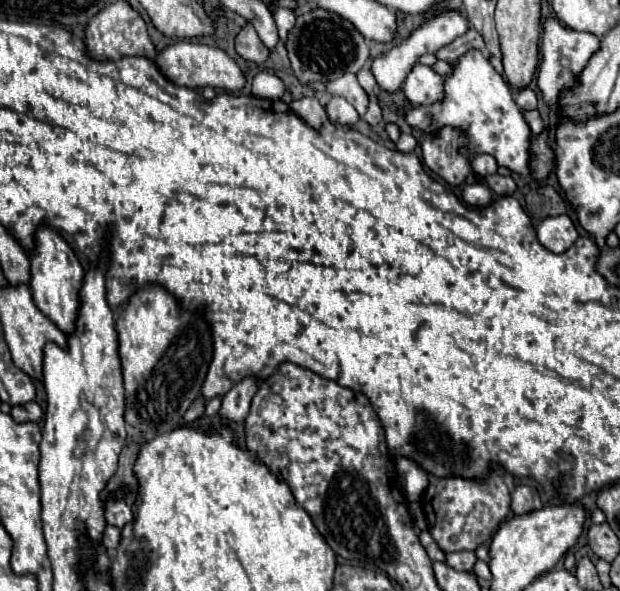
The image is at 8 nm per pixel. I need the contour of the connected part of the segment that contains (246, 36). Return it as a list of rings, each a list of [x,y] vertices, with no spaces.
[[[246,24],[238,36],[236,36],[236,52],[244,58],[256,63],[257,65],[262,65],[267,58],[270,56],[270,50],[262,44],[260,36],[256,34],[254,26],[252,24]]]

